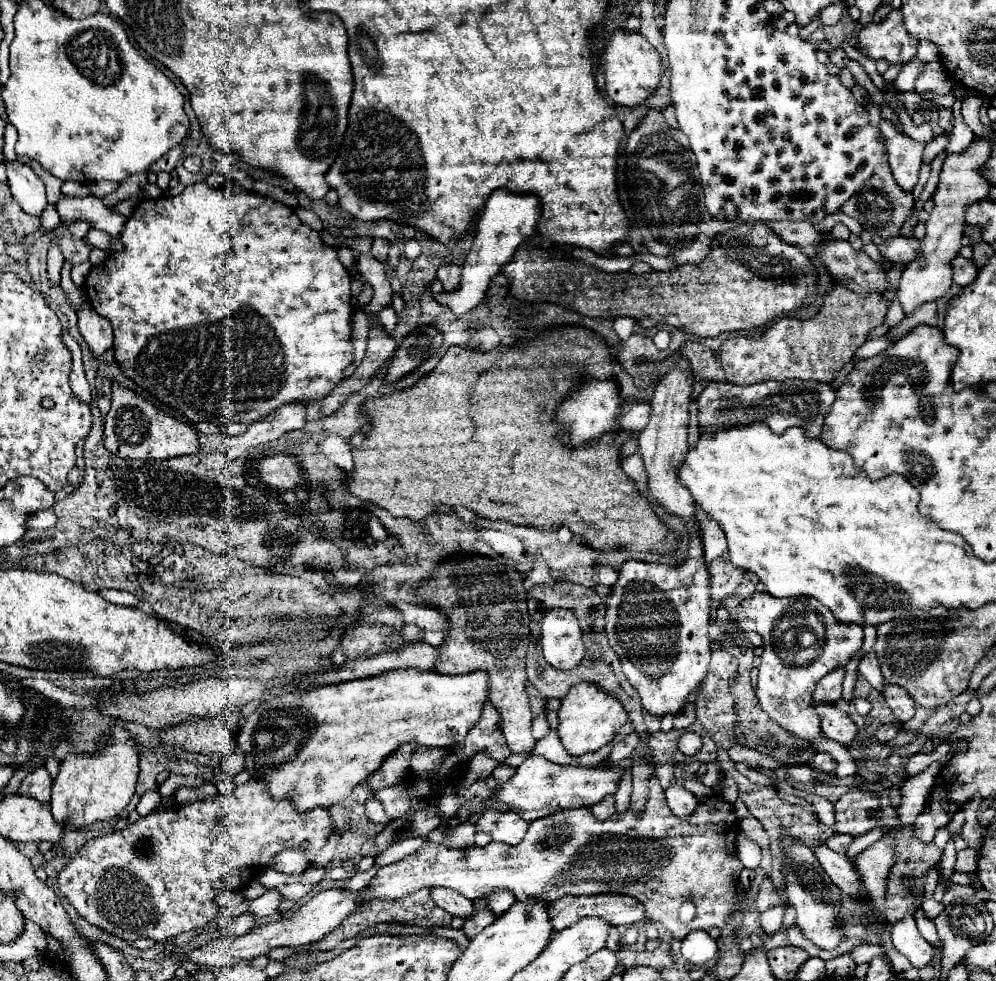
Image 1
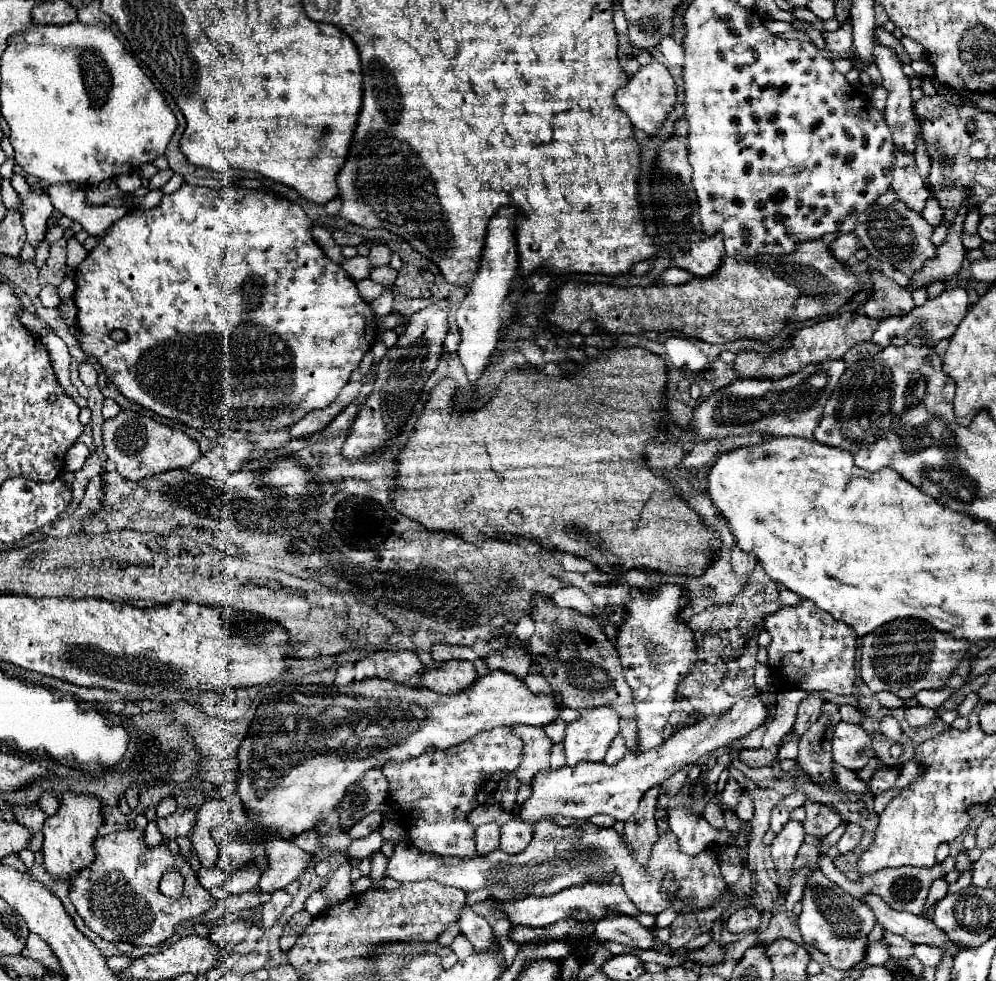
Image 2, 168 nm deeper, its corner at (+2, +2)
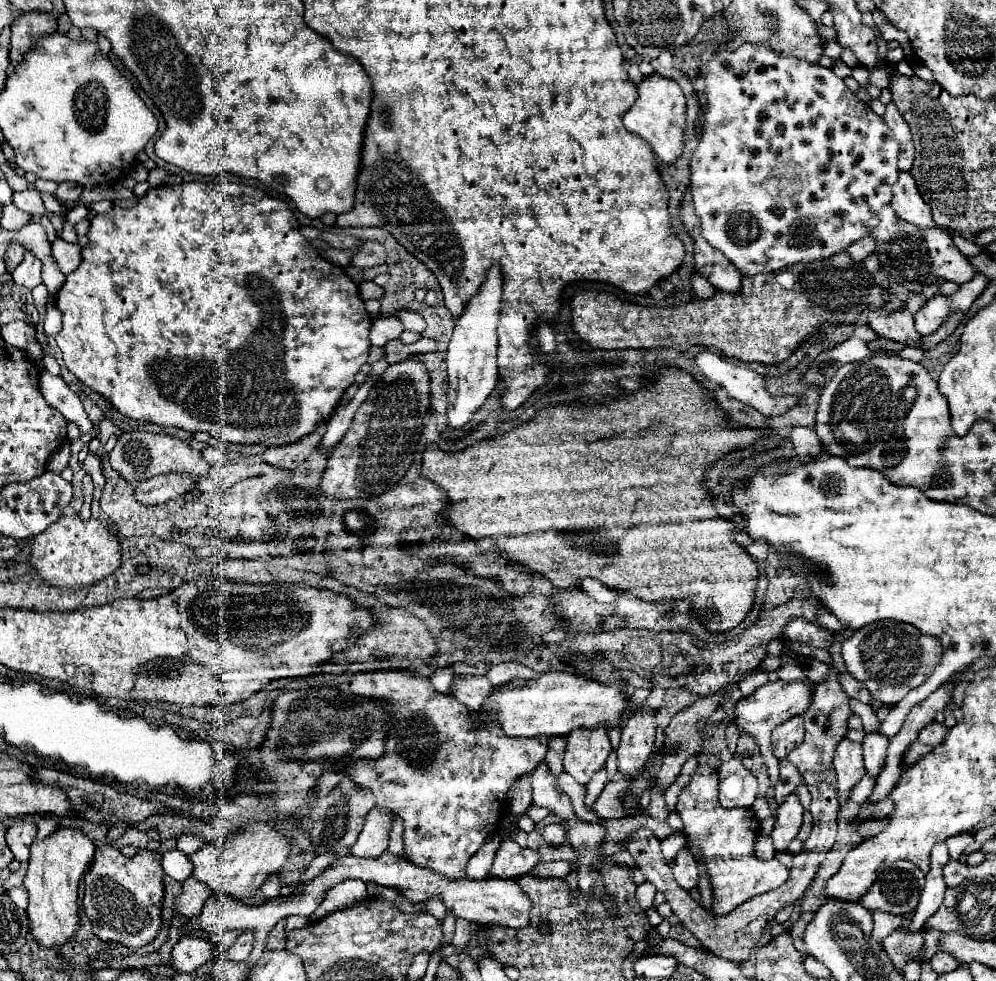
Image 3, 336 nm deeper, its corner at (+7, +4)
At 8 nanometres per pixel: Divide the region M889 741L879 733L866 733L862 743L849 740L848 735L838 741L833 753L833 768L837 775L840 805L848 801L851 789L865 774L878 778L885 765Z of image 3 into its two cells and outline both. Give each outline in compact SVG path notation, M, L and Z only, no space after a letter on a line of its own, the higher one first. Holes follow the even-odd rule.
M866 733L862 742L866 774L873 779L878 778L885 765L889 741L890 739L879 733Z
M848 735L838 741L833 753L833 768L837 775L840 805L848 801L851 789L865 776L862 743L849 740Z

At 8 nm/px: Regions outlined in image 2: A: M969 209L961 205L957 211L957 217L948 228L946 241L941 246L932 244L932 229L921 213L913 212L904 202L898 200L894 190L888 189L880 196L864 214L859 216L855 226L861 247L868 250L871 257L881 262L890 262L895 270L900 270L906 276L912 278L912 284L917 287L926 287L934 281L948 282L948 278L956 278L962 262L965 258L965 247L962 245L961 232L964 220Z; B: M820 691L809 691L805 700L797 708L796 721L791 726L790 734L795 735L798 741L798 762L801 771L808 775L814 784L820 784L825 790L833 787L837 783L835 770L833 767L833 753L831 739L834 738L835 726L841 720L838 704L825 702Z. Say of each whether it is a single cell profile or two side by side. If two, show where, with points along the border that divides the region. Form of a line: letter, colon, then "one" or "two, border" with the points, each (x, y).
A: two, border (937, 247), (934, 256), (929, 258), (912, 277)
B: two, border (825, 702), (821, 706), (816, 720), (799, 739)

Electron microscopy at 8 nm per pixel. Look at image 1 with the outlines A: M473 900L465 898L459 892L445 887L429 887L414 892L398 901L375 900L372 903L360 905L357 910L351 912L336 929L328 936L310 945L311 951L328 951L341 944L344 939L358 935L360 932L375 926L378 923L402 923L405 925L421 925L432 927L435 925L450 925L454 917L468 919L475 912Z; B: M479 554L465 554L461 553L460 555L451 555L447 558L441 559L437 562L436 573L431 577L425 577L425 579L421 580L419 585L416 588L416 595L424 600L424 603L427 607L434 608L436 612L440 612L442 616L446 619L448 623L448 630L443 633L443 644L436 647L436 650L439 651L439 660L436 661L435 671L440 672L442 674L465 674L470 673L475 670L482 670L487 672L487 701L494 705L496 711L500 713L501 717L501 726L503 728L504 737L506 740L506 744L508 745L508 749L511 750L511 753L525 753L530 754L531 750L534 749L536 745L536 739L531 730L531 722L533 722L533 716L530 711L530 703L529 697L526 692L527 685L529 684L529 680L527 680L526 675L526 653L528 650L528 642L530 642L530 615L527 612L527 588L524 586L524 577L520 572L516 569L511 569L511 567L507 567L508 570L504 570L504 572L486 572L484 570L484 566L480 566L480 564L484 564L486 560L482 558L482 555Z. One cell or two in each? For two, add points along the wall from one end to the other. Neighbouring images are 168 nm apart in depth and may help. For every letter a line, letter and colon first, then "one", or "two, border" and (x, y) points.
A: two, border (429, 888), (430, 898), (452, 917)
B: one

